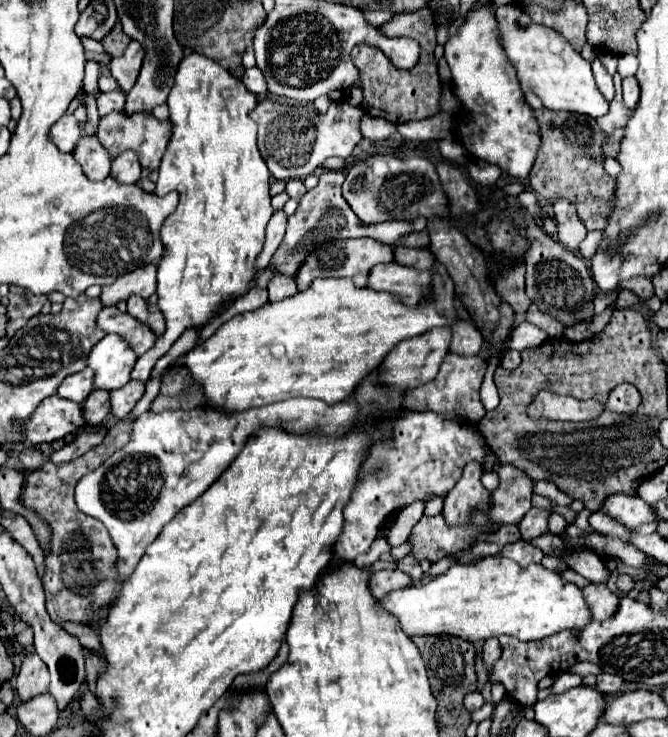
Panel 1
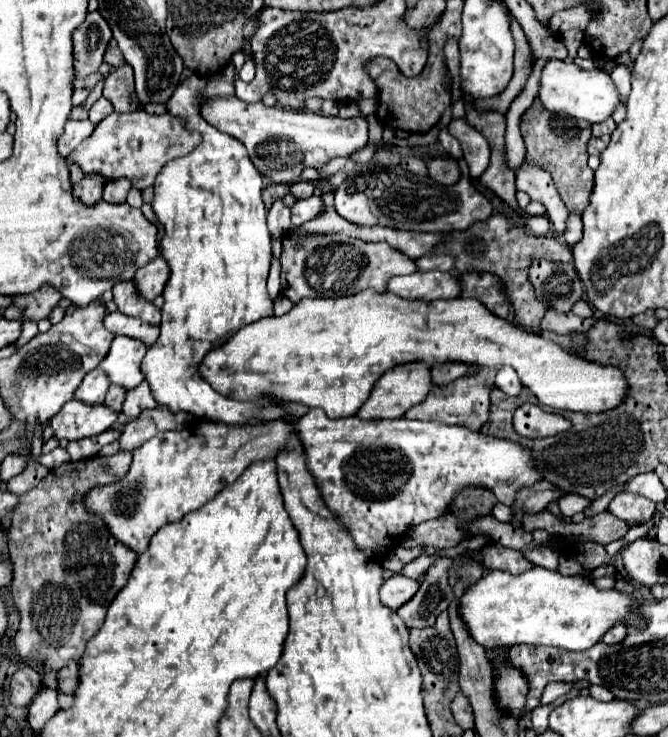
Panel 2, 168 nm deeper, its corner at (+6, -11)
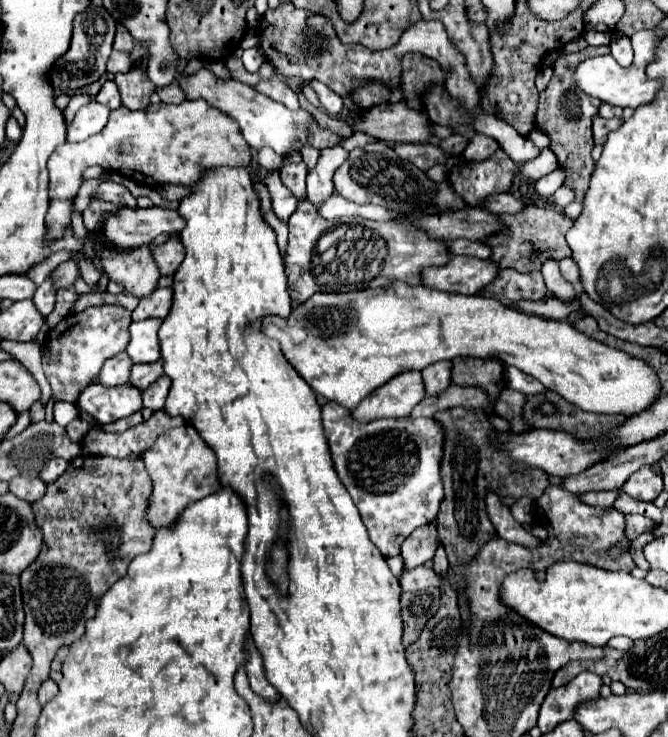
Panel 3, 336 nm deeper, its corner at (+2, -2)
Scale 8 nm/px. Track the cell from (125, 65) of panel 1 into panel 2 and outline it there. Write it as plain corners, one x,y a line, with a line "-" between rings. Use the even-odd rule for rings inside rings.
127,63
113,69
105,77
103,97
113,103
117,113
131,113
139,107
135,97
135,87
133,87
133,69

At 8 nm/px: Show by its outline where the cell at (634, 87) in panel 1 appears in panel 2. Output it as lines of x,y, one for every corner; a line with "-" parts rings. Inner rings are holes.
617,65
611,73
611,79
613,79
613,83
615,83
615,87
621,95
621,103
625,103
627,97
629,97
629,91
631,91
631,71
629,71
629,67

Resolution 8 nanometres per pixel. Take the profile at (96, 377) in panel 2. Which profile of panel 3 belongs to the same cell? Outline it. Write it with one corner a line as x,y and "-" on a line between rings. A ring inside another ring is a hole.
121,352
121,354
109,358
103,364
103,368
101,368
99,376
97,376
97,382
105,384
105,386
125,384
125,382
129,382
129,370
131,370
131,366
133,366
133,362
129,362
129,354

